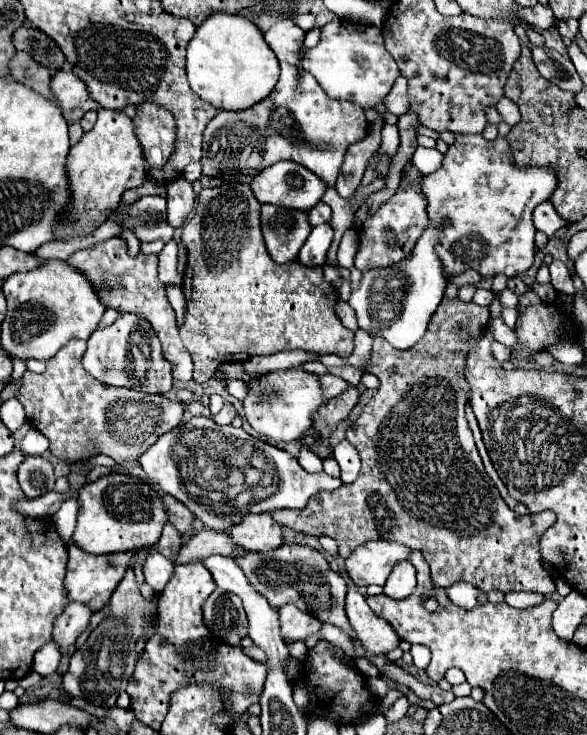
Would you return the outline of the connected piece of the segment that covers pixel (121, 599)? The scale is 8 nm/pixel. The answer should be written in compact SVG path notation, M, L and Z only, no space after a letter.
M129 566L123 580L119 582L119 586L115 588L113 596L111 596L111 612L109 616L117 616L117 618L125 618L129 622L129 626L133 628L135 638L141 638L143 634L149 638L153 634L153 628L145 628L143 626L143 618L151 614L151 620L155 622L157 616L157 596L149 602L141 596L139 586L135 582L135 574L133 568Z

